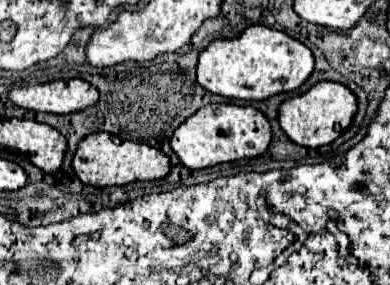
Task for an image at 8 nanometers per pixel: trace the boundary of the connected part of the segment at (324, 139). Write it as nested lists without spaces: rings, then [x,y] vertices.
[[[321,81],[307,93],[283,101],[279,109],[279,125],[293,143],[303,147],[321,147],[333,143],[351,125],[355,113],[357,97],[347,85],[335,81]]]

